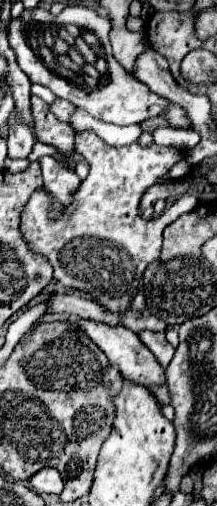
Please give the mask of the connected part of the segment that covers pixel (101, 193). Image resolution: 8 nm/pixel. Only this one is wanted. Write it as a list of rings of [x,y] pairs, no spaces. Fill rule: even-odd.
[[[85,130],[75,135],[75,149],[83,155],[89,163],[89,175],[81,183],[81,187],[73,195],[71,207],[67,207],[57,221],[47,219],[47,211],[51,209],[51,197],[45,191],[35,191],[23,211],[21,217],[21,233],[29,241],[31,249],[37,253],[43,253],[49,263],[53,265],[53,277],[73,289],[87,291],[95,301],[101,305],[107,305],[107,309],[127,309],[131,303],[137,285],[143,277],[145,267],[155,261],[161,253],[161,241],[163,241],[163,229],[181,215],[192,211],[198,203],[198,197],[193,194],[184,194],[170,208],[164,210],[158,218],[145,221],[139,217],[139,199],[145,193],[149,185],[157,181],[157,177],[165,175],[177,161],[183,159],[181,151],[175,147],[161,147],[161,145],[147,145],[141,147],[139,141],[133,141],[131,145],[113,147],[107,145],[103,139],[99,139],[93,131]]]

